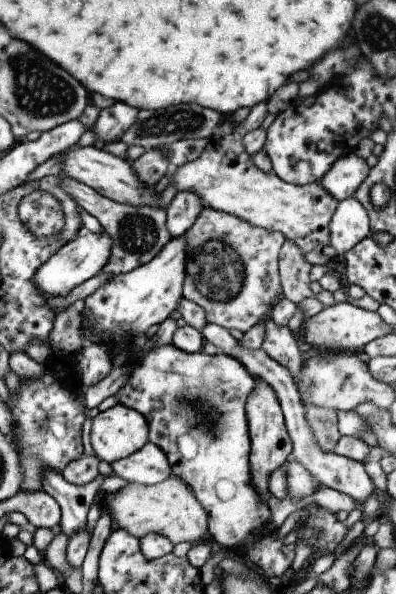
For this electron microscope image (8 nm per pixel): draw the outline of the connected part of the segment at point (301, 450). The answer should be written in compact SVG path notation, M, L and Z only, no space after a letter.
M209 323L206 325L201 334L204 336L205 343L211 342L215 344L220 352L235 357L245 368L249 368L253 372L253 376L259 377L261 380L269 383L278 396L286 427L292 440L292 460L296 460L308 470L323 487L329 487L339 492L345 493L347 496L356 500L357 504L362 505L375 492L375 485L363 463L353 460L337 453L328 453L323 451L316 443L316 438L310 429L309 423L305 418L305 406L302 401L298 386L292 379L291 373L284 366L281 366L276 360L273 360L270 354L267 354L262 348L259 350L248 351L238 346L238 340L235 339L225 327Z

